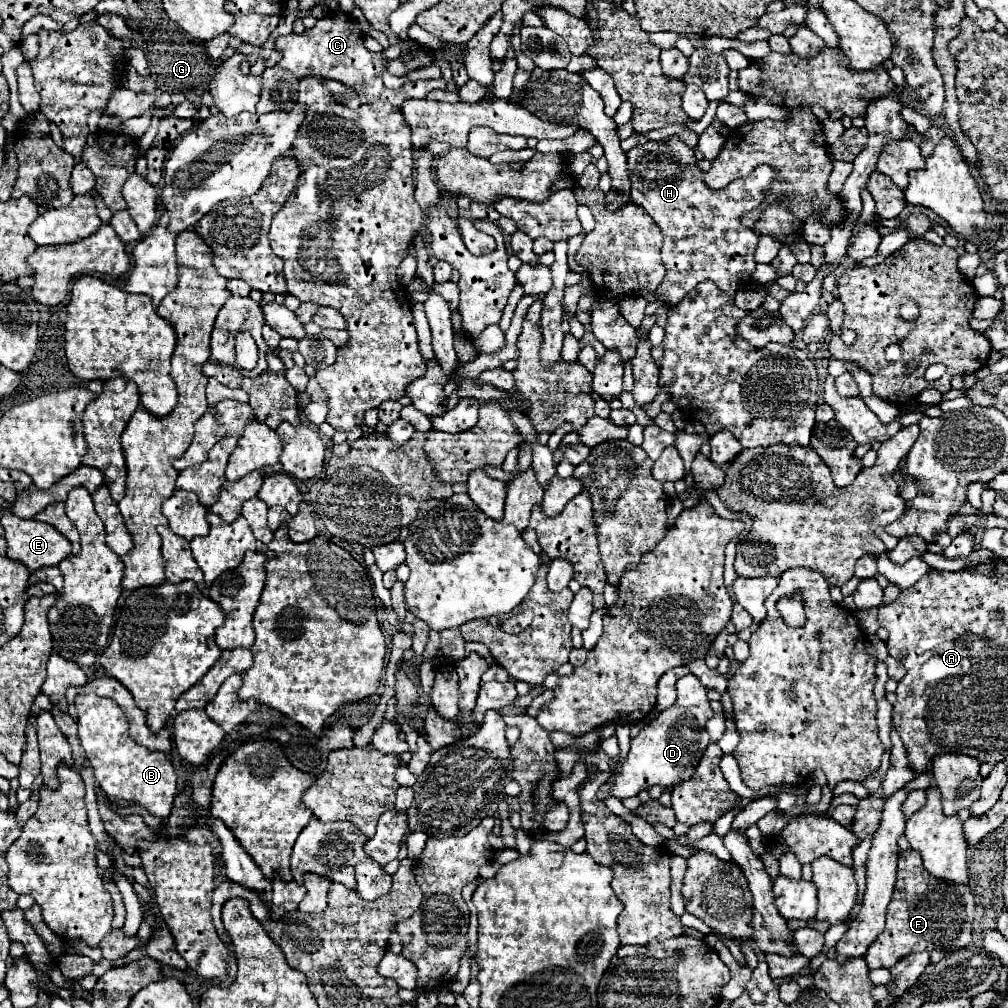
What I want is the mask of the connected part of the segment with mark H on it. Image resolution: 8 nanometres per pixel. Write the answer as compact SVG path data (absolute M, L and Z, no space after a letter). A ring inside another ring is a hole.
M676 135L662 141L648 141L626 155L632 201L650 213L664 235L662 261L666 275L656 291L660 301L676 307L700 281L714 281L730 297L734 297L738 289L752 285L750 277L756 269L754 251L758 235L740 223L740 215L762 203L776 171L768 165L760 165L748 177L732 181L726 189L712 191L702 181L694 151Z

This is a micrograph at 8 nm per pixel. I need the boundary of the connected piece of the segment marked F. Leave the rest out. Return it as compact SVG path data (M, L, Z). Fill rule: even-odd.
M908 849L908 851L900 851L898 853L898 879L896 879L896 889L894 889L894 895L892 895L892 901L888 905L888 921L886 921L886 929L876 937L876 941L868 947L868 953L864 955L866 963L870 969L878 969L878 967L894 967L902 957L906 957L908 953L914 953L914 951L956 951L964 945L956 945L956 935L962 933L962 925L964 923L970 923L970 929L972 929L972 921L974 921L974 895L970 891L970 887L964 883L964 885L952 885L948 881L940 881L936 883L936 877L932 877L924 867L922 867L922 861L920 861L920 853L916 853L914 849ZM940 913L948 915L950 919L940 919Z

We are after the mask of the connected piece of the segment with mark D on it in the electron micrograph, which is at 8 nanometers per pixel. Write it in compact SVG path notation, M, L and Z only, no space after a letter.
M694 675L678 679L676 691L678 691L676 703L670 709L662 711L660 717L656 717L652 723L644 725L640 733L632 739L630 753L622 761L618 773L614 773L612 783L604 783L598 789L596 793L598 801L604 801L606 797L616 797L622 801L628 797L636 797L640 791L650 789L654 785L672 789L692 777L704 749L710 743L710 735L706 733L704 725L714 713L706 697L708 689Z

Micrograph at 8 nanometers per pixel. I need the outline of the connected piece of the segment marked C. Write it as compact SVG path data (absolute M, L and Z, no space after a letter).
M338 11L317 21L312 29L306 29L302 35L290 33L276 39L276 49L282 51L278 67L292 71L298 79L314 75L320 79L334 79L356 89L362 103L372 103L376 99L388 101L394 107L400 107L406 99L426 99L430 91L446 89L446 79L434 81L416 81L414 85L404 85L400 89L386 89L382 83L382 53L370 53L364 47L364 39L359 24L350 15Z

